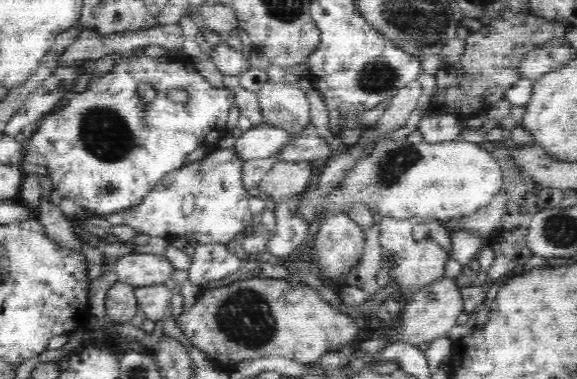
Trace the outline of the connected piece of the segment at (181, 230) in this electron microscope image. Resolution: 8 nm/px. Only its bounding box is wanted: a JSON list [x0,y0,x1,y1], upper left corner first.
[105,147,253,244]

